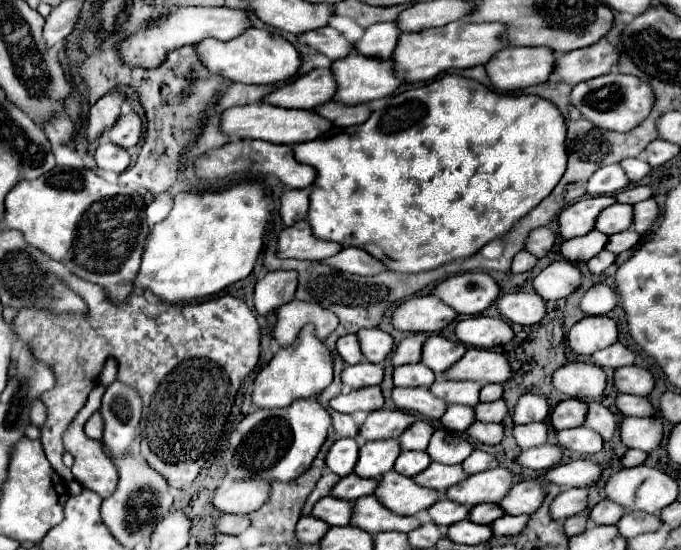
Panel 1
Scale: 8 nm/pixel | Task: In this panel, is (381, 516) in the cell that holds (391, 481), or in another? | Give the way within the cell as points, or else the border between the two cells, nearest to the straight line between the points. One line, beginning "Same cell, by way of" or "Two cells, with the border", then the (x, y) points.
Two cells, with the border (373, 495), (377, 496), (377, 499), (388, 510), (396, 514), (404, 516), (420, 515)

